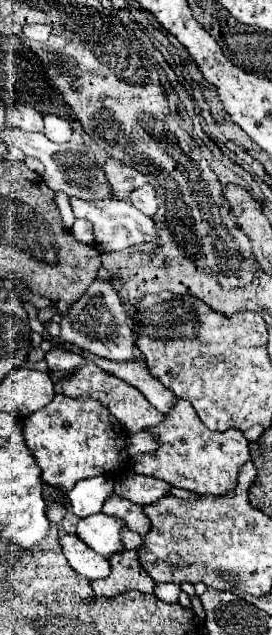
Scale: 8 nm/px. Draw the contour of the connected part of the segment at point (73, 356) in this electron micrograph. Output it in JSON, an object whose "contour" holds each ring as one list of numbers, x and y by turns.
{"contour":[[54,346,50,350,50,356,46,356,46,362,50,366,50,370,74,370,82,364,82,356,76,354,76,352,70,352,66,348,60,348,60,346]]}

